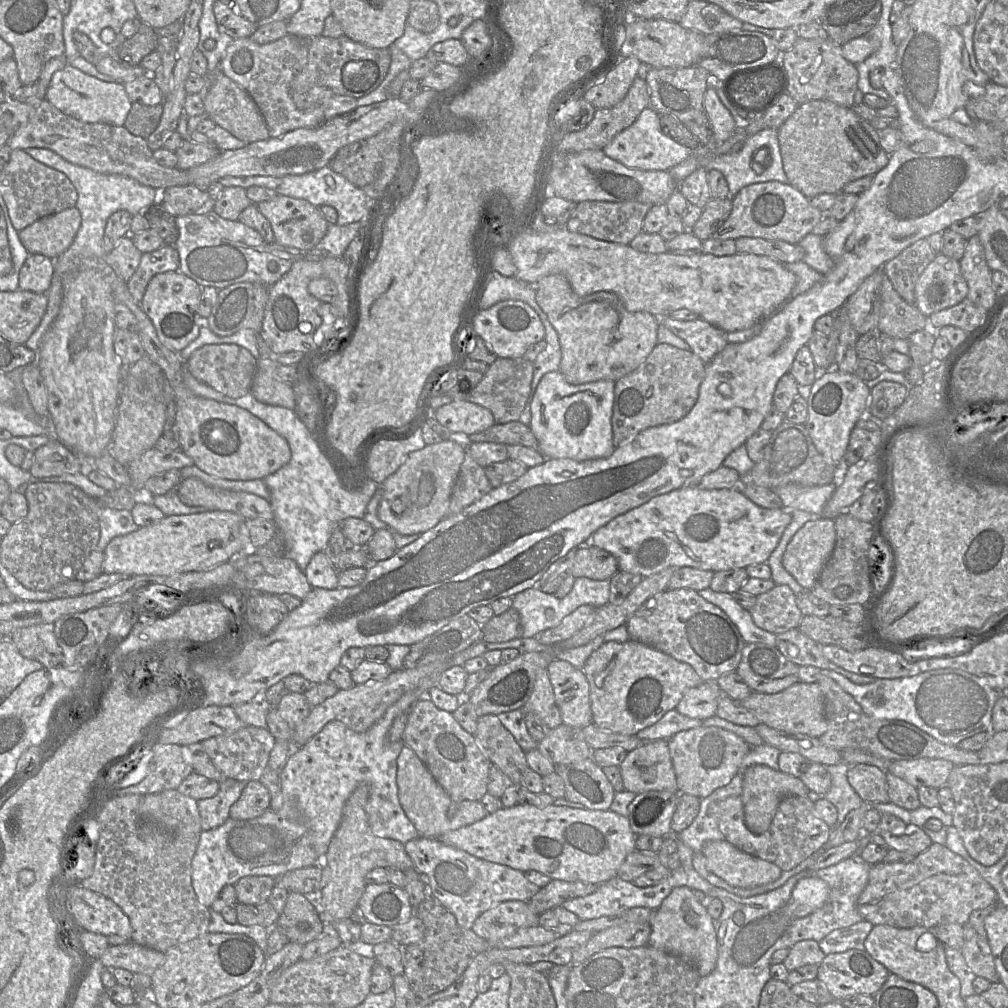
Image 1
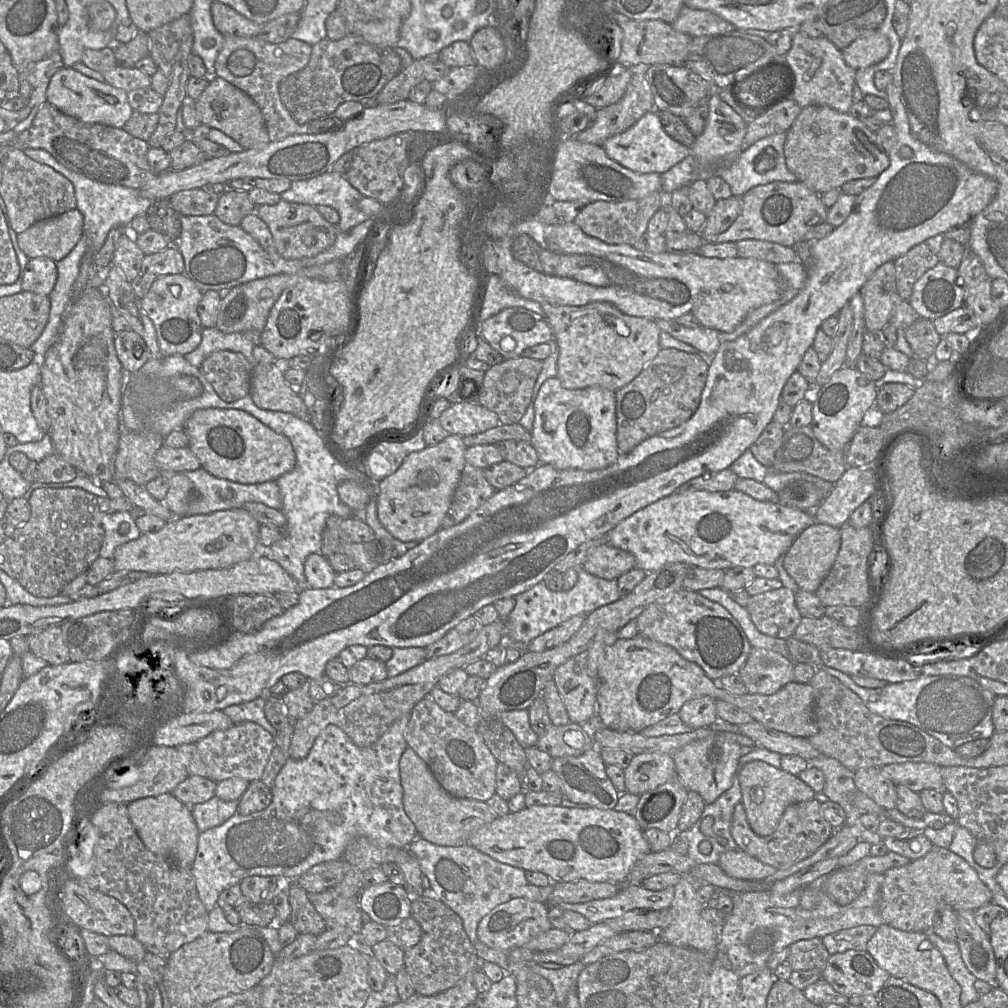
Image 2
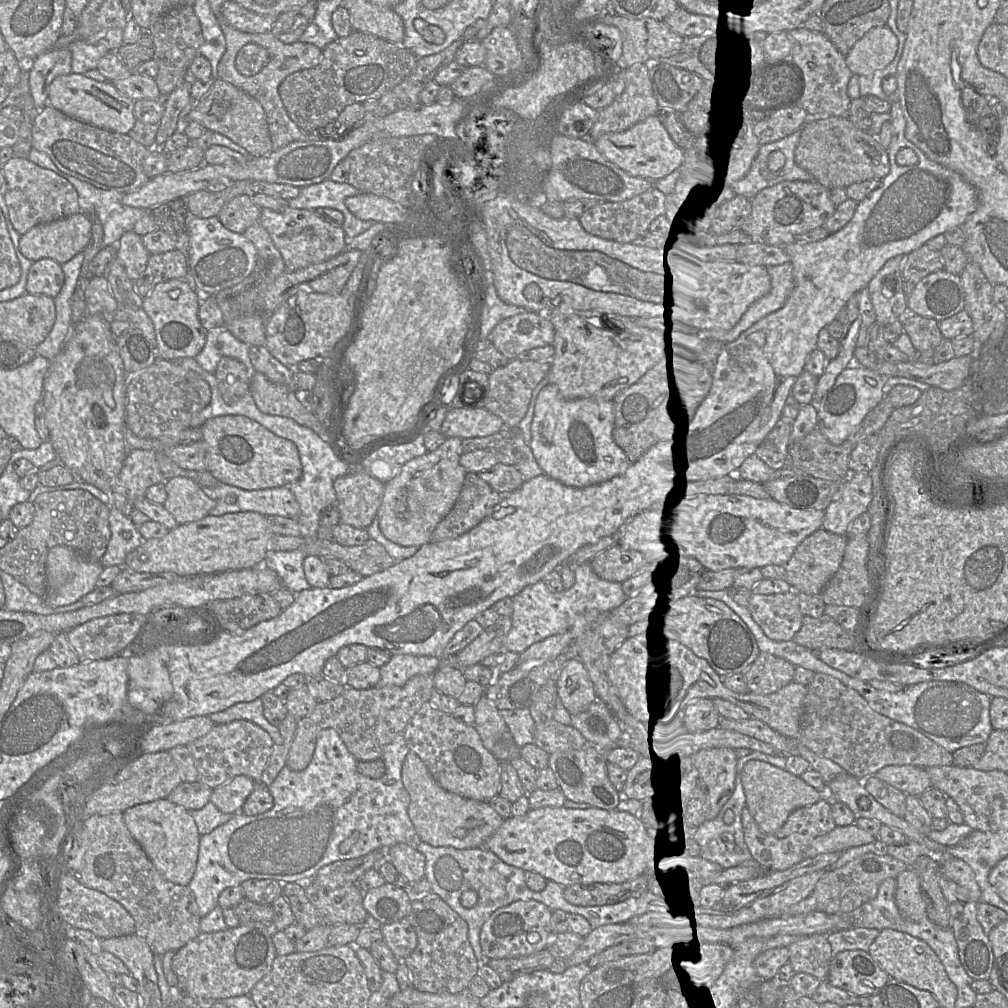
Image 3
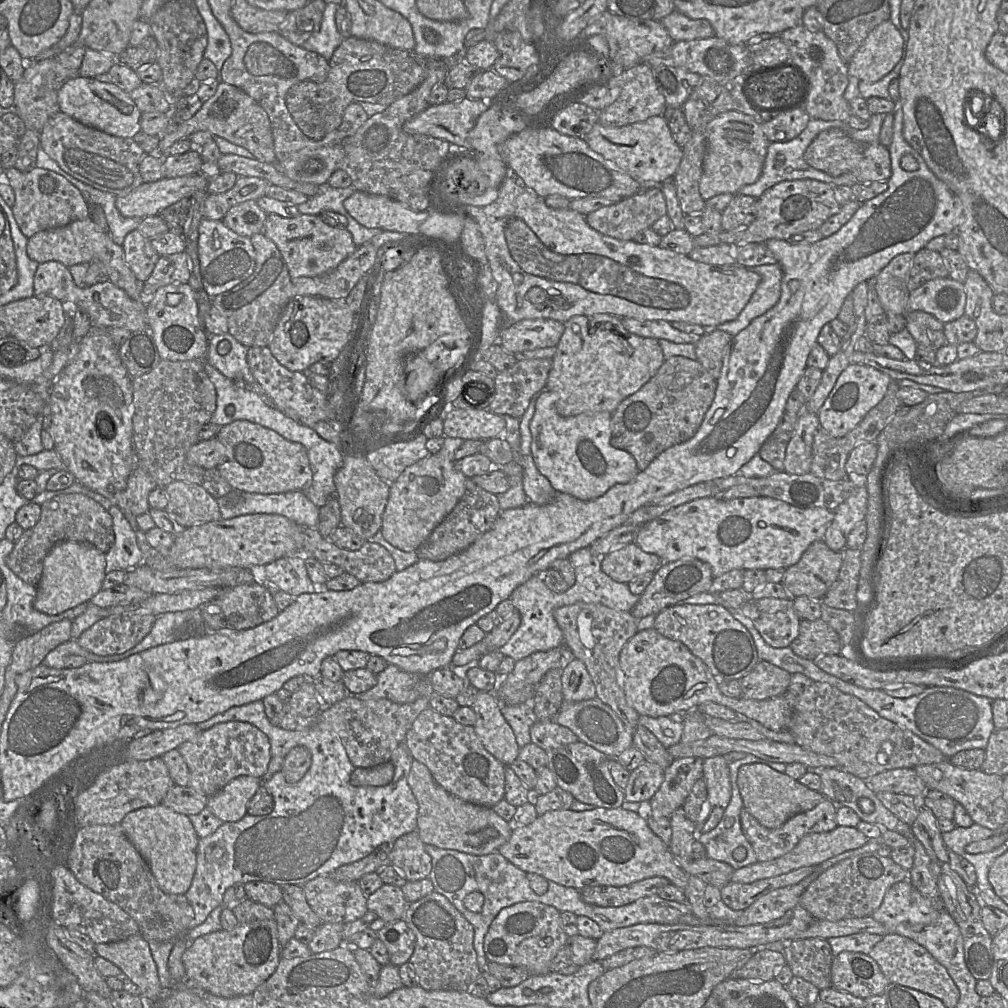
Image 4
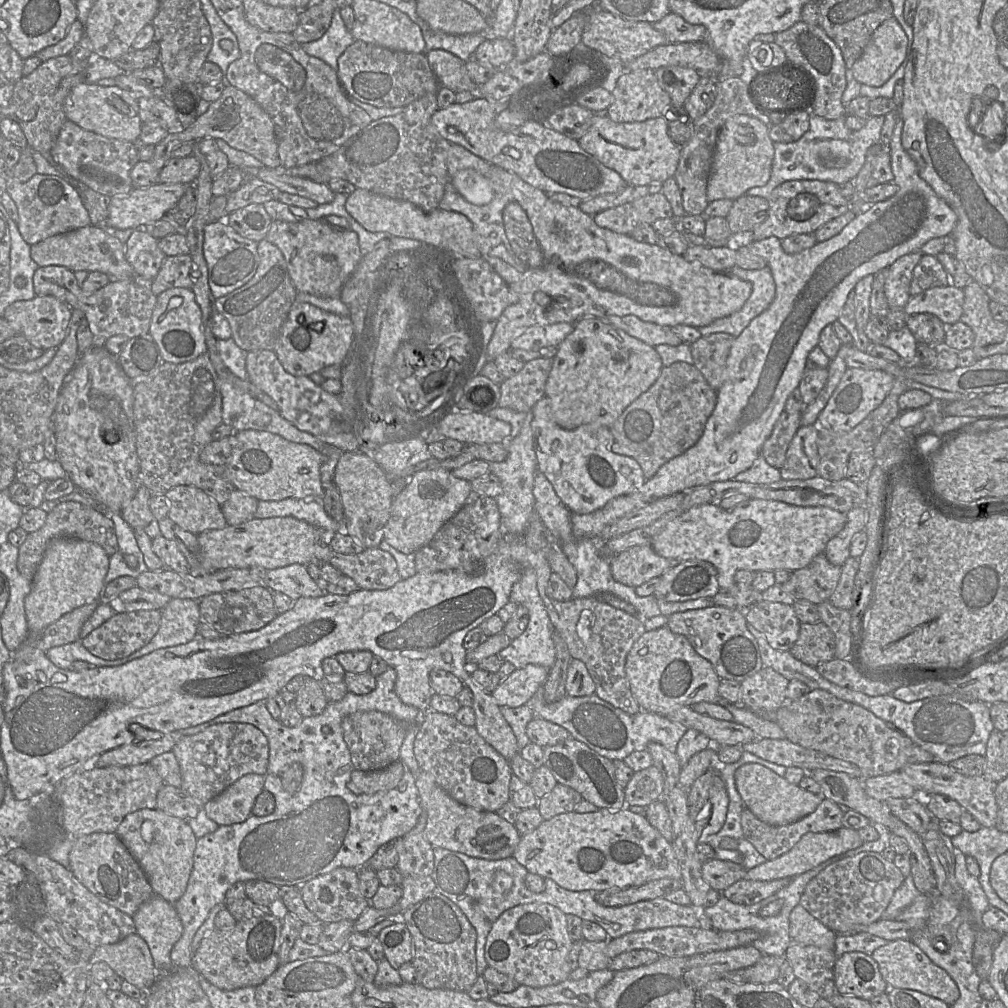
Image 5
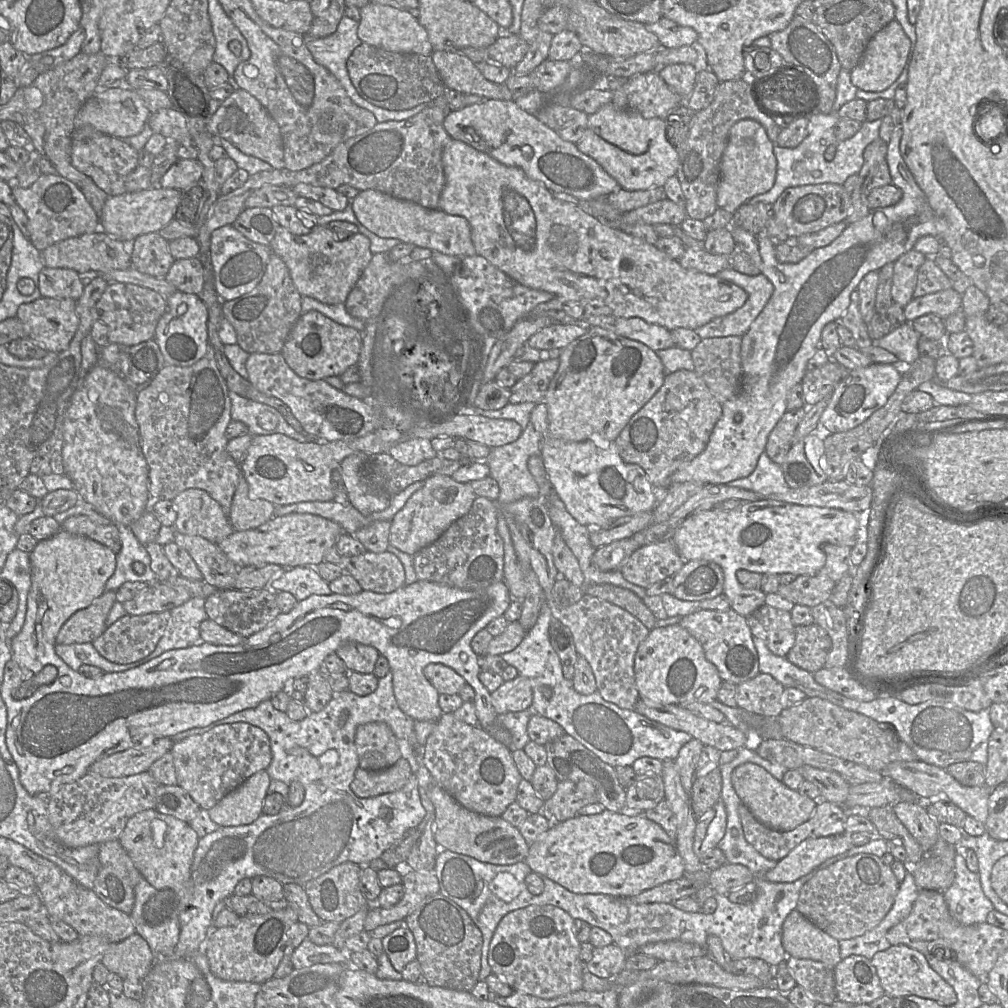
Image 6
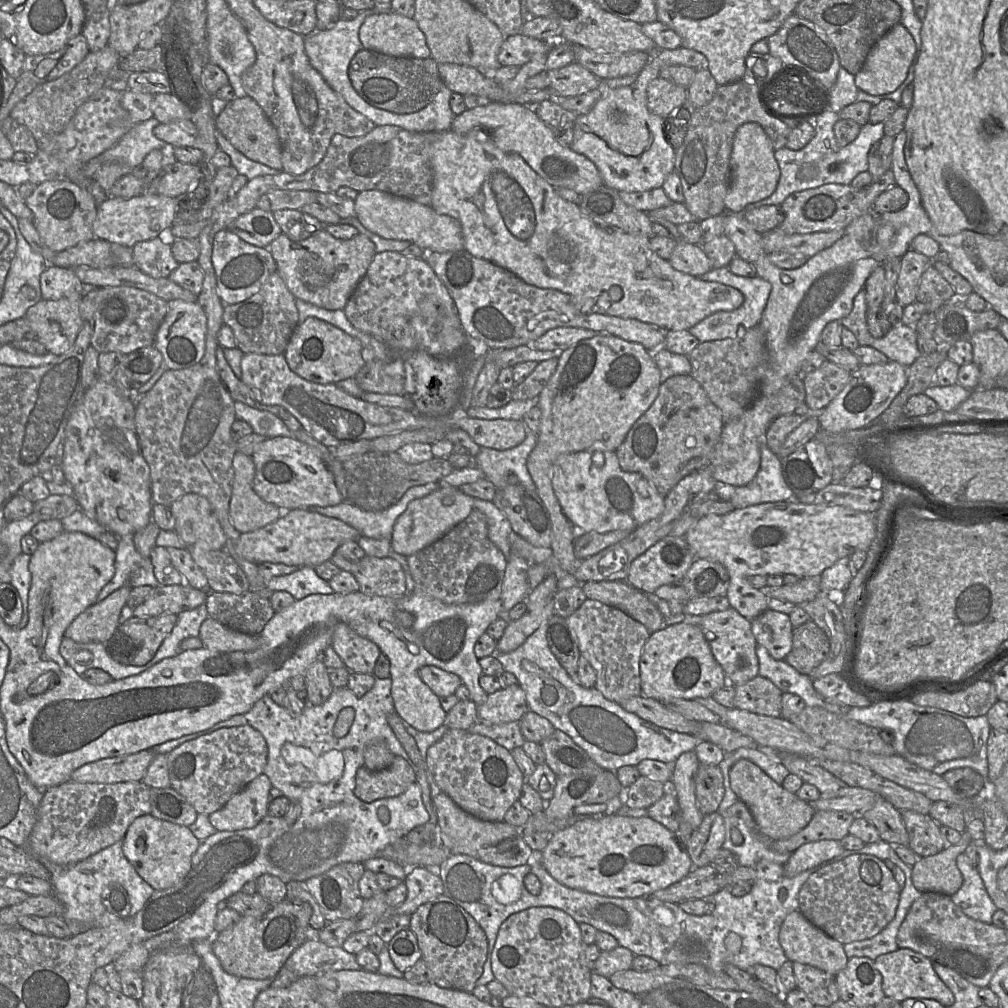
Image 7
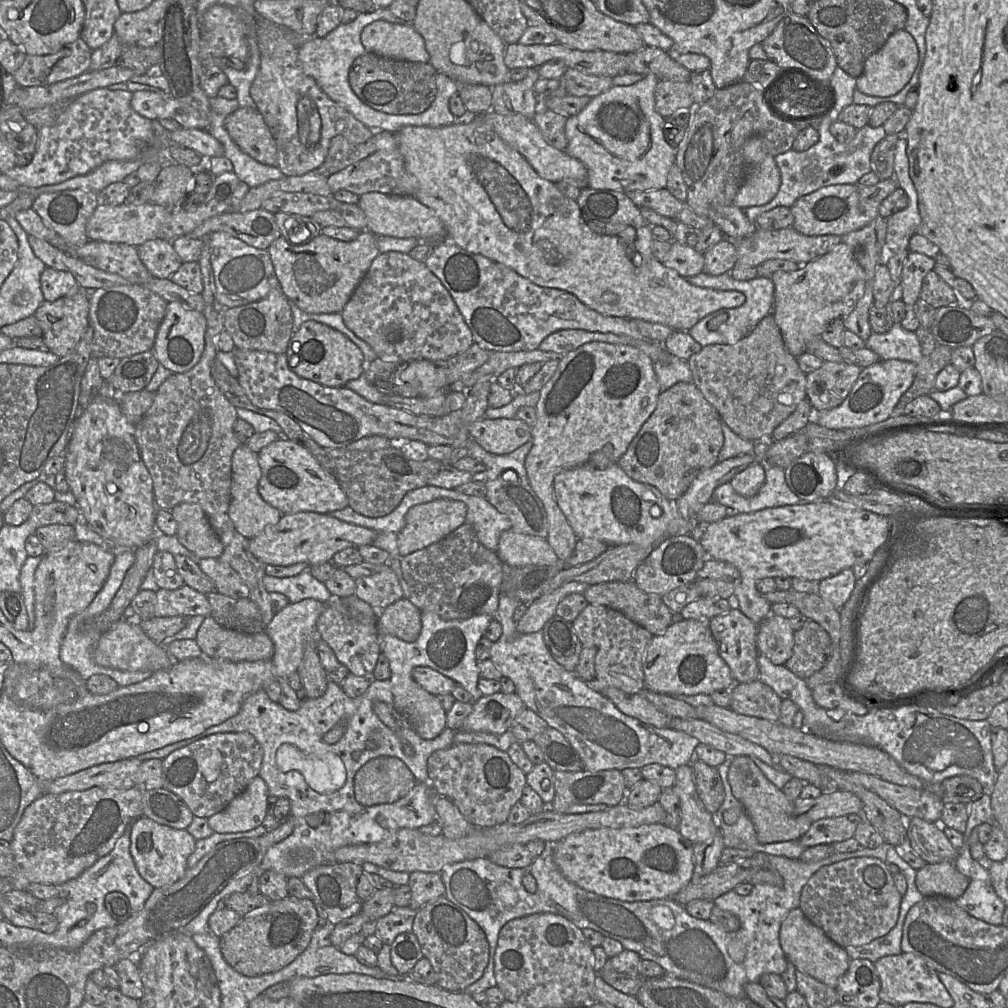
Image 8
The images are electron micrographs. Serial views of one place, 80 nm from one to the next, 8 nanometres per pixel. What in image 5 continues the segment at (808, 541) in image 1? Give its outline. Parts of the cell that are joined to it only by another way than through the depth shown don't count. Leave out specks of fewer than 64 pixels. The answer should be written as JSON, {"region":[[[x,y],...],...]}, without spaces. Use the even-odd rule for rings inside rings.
{"region":[[[820,553],[804,568],[792,572],[790,578],[782,584],[782,589],[793,599],[805,599],[816,605],[829,600],[835,591],[840,575],[841,566],[831,564],[824,553]]]}

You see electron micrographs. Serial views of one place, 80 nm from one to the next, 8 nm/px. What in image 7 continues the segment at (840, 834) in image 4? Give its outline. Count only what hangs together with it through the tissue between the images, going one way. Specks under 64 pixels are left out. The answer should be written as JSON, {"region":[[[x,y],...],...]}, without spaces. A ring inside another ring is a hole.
{"region":[[[818,840],[801,845],[783,864],[784,876],[792,878],[798,874],[840,855],[845,849],[838,840]]]}

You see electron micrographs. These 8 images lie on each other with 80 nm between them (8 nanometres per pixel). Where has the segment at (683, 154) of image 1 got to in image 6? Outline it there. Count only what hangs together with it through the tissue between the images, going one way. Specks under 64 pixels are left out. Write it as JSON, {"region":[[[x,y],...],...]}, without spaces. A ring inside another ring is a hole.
{"region":[[[612,103],[602,106],[597,112],[588,116],[586,129],[575,144],[580,152],[594,159],[614,178],[620,188],[628,191],[663,188],[665,182],[677,172],[678,150],[666,138],[664,119],[645,119],[635,111],[619,110]]]}

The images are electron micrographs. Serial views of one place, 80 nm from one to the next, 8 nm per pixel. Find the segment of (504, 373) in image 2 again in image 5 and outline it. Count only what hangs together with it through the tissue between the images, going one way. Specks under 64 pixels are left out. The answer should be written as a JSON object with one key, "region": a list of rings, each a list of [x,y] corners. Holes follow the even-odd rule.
{"region":[[[536,358],[527,361],[514,376],[501,384],[499,407],[518,412],[529,412],[545,396],[545,385],[553,364],[552,358]]]}

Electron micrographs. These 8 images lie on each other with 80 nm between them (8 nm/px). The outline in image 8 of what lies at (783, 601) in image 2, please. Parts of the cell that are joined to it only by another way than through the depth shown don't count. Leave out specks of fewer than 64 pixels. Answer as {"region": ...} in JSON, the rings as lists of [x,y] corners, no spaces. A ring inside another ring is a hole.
{"region":[[[772,613],[757,625],[758,652],[774,665],[784,665],[793,649],[794,630],[789,619]]]}

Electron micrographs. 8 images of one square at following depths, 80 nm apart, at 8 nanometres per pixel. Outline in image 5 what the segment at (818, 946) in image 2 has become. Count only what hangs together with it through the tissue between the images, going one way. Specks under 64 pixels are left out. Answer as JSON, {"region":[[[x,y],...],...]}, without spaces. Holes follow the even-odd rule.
{"region":[[[791,943],[784,958],[791,965],[795,978],[804,981],[820,998],[830,1000],[837,993],[833,975],[837,959],[834,950]]]}

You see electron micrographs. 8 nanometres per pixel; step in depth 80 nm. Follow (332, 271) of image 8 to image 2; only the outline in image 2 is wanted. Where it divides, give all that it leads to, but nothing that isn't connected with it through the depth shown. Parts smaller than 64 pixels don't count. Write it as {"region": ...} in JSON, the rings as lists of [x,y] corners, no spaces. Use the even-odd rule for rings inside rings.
{"region":[[[281,199],[275,205],[256,207],[257,215],[267,224],[277,253],[287,260],[310,258],[332,246],[339,232],[319,211],[311,205],[298,204]]]}

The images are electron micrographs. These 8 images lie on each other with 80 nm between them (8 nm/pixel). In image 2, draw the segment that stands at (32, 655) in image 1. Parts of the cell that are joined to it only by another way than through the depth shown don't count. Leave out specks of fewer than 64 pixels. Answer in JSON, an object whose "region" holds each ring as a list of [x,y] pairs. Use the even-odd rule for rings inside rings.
{"region":[[[48,627],[27,635],[29,651],[44,659],[50,665],[60,665],[70,661],[60,627]]]}

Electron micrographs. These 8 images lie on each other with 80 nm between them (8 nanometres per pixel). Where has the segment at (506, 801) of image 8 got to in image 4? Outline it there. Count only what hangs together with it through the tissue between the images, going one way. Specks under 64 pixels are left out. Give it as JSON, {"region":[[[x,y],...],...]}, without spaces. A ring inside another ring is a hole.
{"region":[[[428,707],[413,722],[404,741],[412,757],[424,764],[431,772],[434,780],[453,796],[472,804],[490,808],[504,799],[505,765],[484,748],[474,726],[458,723],[452,716],[442,715]]]}

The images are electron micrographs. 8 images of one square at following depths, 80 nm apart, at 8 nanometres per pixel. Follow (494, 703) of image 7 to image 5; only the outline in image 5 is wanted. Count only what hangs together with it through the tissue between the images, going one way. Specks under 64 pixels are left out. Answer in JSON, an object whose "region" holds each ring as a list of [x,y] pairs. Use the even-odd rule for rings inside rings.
{"region":[[[528,664],[524,668],[515,669],[509,676],[502,679],[491,693],[497,704],[516,708],[529,702],[531,697],[545,682],[549,669]]]}

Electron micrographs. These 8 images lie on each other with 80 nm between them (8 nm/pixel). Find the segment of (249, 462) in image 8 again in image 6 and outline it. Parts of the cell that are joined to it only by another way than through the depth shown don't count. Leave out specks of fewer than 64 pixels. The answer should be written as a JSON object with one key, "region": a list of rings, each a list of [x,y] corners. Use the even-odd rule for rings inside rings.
{"region":[[[241,473],[229,513],[234,530],[244,531],[261,526],[274,517],[275,507],[267,500],[250,497],[248,483]]]}

